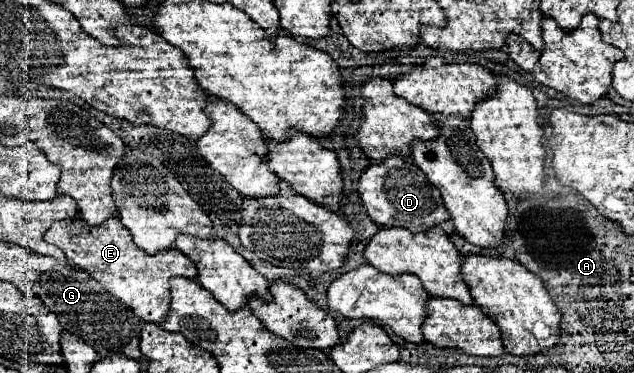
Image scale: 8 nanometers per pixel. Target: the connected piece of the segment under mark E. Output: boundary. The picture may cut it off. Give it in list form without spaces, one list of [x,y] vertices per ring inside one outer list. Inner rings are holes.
[[[111,217],[99,227],[87,227],[83,221],[59,221],[53,223],[47,231],[47,241],[57,245],[75,267],[87,271],[93,279],[97,279],[113,297],[123,301],[127,307],[133,309],[137,317],[149,323],[161,323],[171,309],[171,295],[169,295],[169,279],[171,277],[185,277],[197,279],[197,267],[177,249],[167,249],[163,253],[147,255],[145,251],[137,249],[131,239],[129,229],[121,225],[117,217]]]

